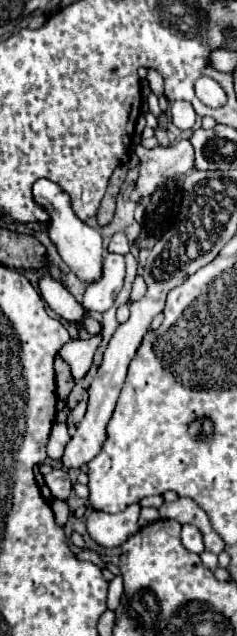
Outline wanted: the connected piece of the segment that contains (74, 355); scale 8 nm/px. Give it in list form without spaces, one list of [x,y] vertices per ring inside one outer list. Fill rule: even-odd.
[[[96,335],[96,337],[90,337],[86,343],[76,343],[76,339],[70,339],[68,343],[64,343],[60,347],[58,355],[70,367],[74,381],[80,381],[90,371],[92,357],[94,357],[94,351],[100,341],[102,341],[102,337]]]

